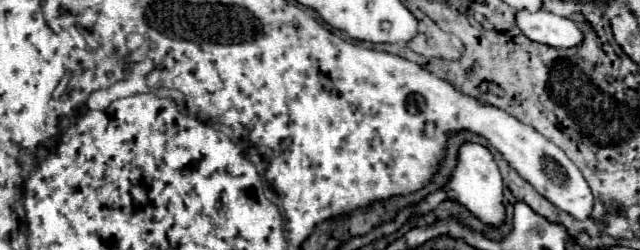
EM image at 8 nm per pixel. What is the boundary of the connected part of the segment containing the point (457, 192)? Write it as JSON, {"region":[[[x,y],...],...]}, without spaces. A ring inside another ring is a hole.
{"region":[[[464,142],[458,148],[458,162],[454,168],[454,174],[450,176],[448,184],[432,194],[428,194],[422,202],[418,202],[416,206],[422,206],[422,210],[432,210],[440,204],[440,200],[444,198],[454,198],[458,202],[462,202],[468,210],[472,210],[474,216],[478,216],[482,222],[492,224],[492,226],[500,226],[504,222],[504,214],[506,208],[502,204],[502,176],[500,170],[492,158],[492,152],[476,142]]]}

